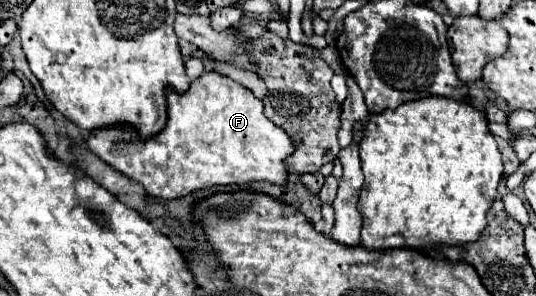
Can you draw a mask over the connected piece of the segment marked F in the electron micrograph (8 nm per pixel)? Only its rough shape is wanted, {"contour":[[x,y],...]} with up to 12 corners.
{"contour":[[214,71],[168,91],[168,127],[94,131],[158,199],[286,187],[294,153],[262,101]]}

